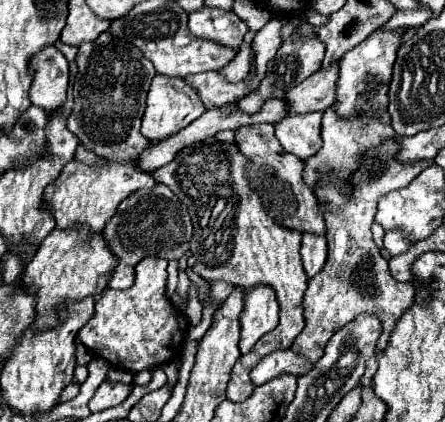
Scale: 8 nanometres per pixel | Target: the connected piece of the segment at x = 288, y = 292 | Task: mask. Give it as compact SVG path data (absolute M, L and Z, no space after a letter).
M207 139L203 143L195 143L191 147L185 147L177 153L177 157L155 169L151 173L151 177L155 177L159 183L165 183L177 197L179 201L183 201L183 205L187 207L187 211L191 213L191 223L193 223L193 239L191 239L191 249L189 253L195 257L195 265L193 265L193 271L203 277L205 281L227 281L227 283L233 283L237 287L241 287L243 291L251 291L259 285L267 285L275 291L275 297L277 297L277 303L279 303L279 325L263 335L255 347L247 353L247 355L241 355L239 361L235 363L233 371L231 371L231 381L229 381L229 387L227 387L227 399L235 401L235 403L241 403L245 399L251 397L255 385L249 377L251 369L269 353L273 351L279 351L279 349L289 349L291 343L295 341L295 337L303 331L305 327L305 317L303 317L303 295L305 295L305 289L307 289L307 277L305 277L305 271L303 271L303 265L301 265L301 255L299 255L299 249L301 249L301 235L297 231L289 231L289 229L283 229L279 225L275 225L267 213L263 211L261 203L259 203L259 195L249 189L247 185L247 179L243 175L243 169L249 161L237 151L237 147L233 143L219 143L215 139Z

